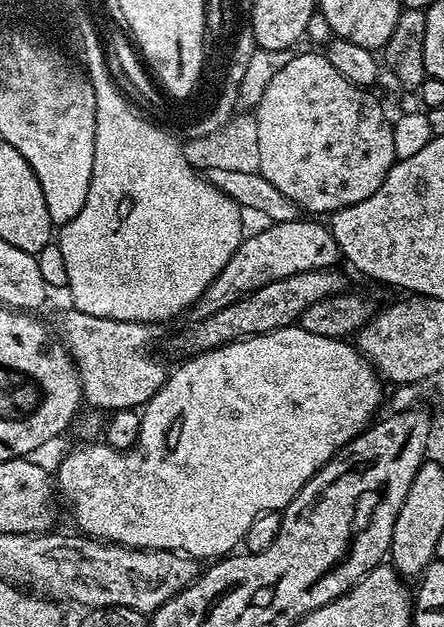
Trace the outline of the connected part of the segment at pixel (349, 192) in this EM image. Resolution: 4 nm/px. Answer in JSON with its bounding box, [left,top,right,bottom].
[254,51,398,215]

